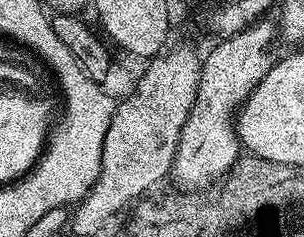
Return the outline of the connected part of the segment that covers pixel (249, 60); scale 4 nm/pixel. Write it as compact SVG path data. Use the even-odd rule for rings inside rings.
M270 19L258 21L252 27L240 31L231 37L221 38L217 42L218 46L202 57L202 71L200 73L200 83L198 84L198 94L194 100L192 111L184 123L180 134L180 143L176 147L174 156L174 167L172 177L179 181L181 188L186 191L207 190L214 182L219 182L240 158L240 142L238 139L238 127L236 118L238 110L242 104L250 97L250 92L262 82L264 75L273 67L276 60L274 54L274 40L277 42L280 37L280 29L274 25Z

